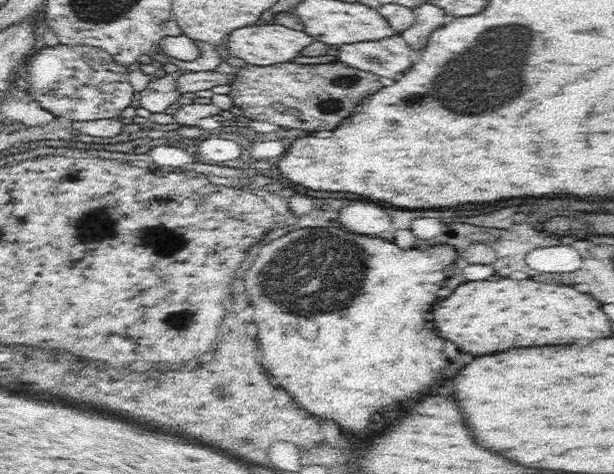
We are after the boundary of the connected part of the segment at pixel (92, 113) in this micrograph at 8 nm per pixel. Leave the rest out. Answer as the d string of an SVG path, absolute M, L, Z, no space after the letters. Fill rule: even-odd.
M78 44L46 45L29 55L24 63L27 68L25 80L30 83L28 94L55 117L83 121L116 118L133 101L135 90L130 85L129 70L105 50Z

